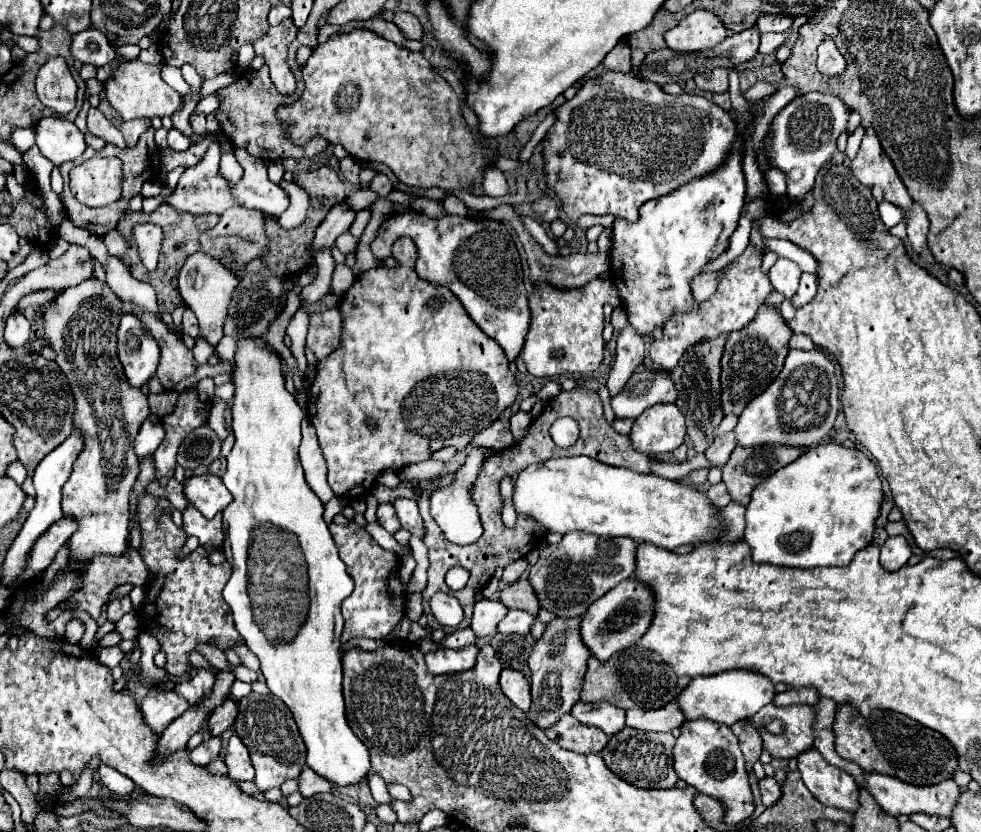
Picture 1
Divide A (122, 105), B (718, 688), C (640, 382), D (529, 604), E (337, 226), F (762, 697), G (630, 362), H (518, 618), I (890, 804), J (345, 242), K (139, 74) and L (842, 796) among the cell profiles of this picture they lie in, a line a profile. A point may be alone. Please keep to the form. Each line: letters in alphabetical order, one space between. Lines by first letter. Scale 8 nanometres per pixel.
A K
B F
C
D
E
G
H
I
J
L

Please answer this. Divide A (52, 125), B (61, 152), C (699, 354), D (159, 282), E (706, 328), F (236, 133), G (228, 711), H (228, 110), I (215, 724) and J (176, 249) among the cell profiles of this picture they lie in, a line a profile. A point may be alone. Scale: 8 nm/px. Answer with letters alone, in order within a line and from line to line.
A B
C
D J
E
F H
G I

